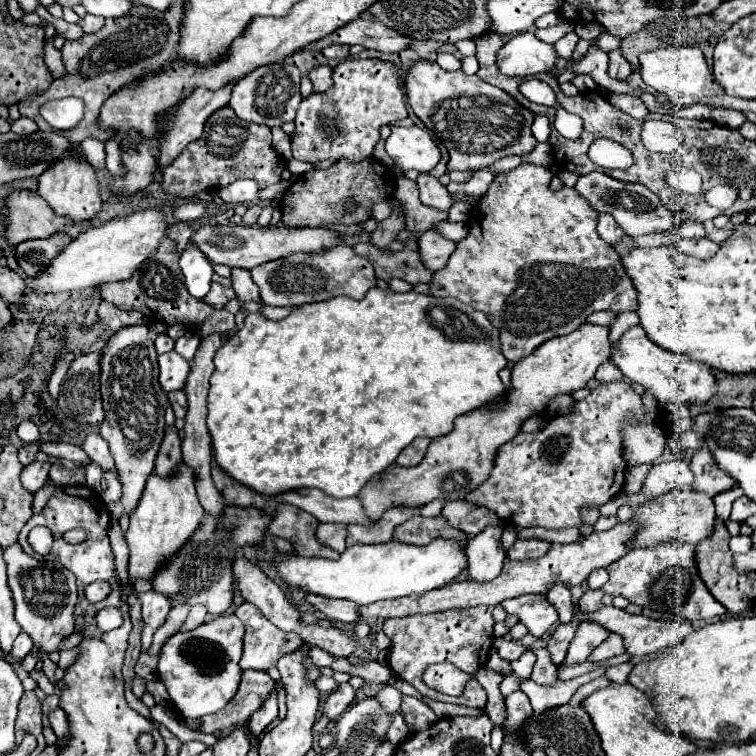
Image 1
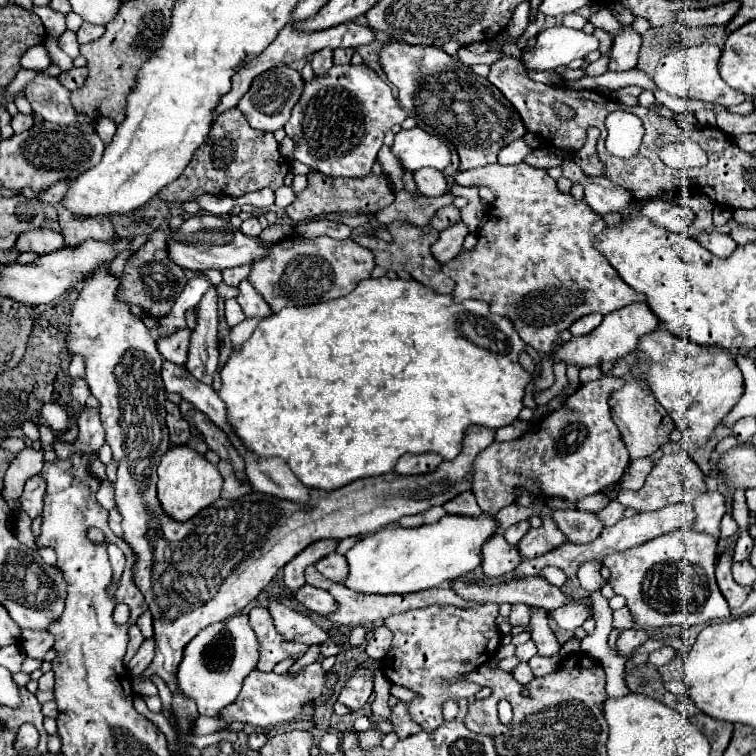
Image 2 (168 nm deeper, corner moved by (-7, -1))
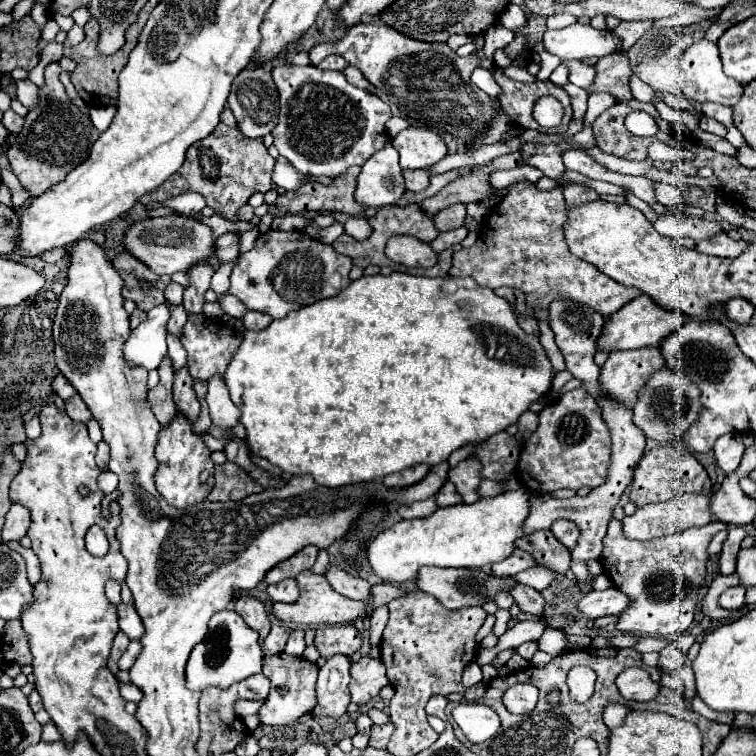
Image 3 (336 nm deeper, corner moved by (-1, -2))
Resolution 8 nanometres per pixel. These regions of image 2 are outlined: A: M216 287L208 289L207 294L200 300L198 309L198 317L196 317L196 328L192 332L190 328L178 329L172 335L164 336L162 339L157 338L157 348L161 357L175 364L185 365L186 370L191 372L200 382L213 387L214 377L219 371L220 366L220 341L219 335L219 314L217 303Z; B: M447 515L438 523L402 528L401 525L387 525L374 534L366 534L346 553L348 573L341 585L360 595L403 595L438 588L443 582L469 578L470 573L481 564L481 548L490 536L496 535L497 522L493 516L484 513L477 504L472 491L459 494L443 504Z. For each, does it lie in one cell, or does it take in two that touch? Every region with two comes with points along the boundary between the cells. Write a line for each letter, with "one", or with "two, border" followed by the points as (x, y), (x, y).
A: two, border (192, 332), (189, 336), (187, 357), (184, 364)
B: two, border (447, 513), (470, 517), (483, 514)

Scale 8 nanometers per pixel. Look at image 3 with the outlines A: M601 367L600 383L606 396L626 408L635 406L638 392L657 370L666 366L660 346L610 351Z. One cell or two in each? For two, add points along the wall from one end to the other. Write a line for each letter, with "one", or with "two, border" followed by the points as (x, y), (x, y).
A: one

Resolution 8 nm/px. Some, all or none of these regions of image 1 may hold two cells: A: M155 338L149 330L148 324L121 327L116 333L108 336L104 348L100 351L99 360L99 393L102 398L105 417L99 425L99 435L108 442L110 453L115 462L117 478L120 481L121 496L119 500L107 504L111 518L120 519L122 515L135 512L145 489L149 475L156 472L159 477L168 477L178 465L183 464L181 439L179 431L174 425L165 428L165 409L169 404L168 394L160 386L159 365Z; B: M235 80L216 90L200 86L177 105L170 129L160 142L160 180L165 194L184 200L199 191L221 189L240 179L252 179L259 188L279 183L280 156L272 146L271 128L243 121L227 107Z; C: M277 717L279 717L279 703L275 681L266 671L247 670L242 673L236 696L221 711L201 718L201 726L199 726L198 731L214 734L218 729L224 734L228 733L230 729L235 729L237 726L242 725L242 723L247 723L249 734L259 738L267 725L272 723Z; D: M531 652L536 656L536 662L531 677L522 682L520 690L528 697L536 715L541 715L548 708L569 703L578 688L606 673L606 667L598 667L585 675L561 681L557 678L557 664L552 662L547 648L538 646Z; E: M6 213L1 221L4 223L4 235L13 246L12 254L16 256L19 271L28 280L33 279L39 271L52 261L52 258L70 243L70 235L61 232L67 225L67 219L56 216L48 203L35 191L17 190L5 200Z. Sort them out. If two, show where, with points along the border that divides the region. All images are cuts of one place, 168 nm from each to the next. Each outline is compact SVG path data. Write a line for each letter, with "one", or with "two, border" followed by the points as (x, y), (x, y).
A: two, border (165, 428), (154, 460), (155, 471)
B: two, border (226, 106), (218, 108), (205, 121), (201, 134), (171, 162), (161, 168)
C: two, border (275, 690), (271, 692), (262, 706), (248, 719), (248, 722)
D: two, border (529, 678), (539, 683), (553, 682), (557, 679)
E: two, border (60, 232), (20, 241), (13, 248)

